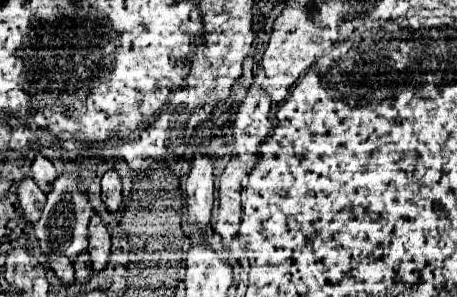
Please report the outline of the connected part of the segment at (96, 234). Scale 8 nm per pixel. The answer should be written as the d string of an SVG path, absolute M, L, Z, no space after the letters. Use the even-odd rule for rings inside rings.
M93 214L91 224L89 224L89 256L91 256L95 272L101 272L107 266L109 248L111 248L111 240L109 240L107 228L103 226L101 218Z

